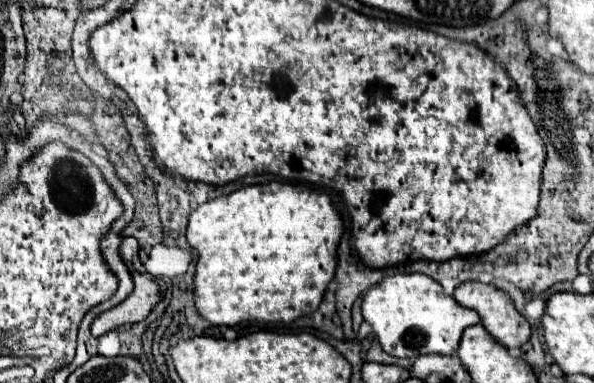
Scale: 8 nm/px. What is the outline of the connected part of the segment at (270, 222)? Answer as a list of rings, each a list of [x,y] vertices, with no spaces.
[[[271,181],[267,185],[253,185],[253,187],[245,187],[245,189],[231,193],[231,195],[223,195],[223,197],[217,197],[217,199],[211,199],[211,201],[199,205],[199,209],[195,209],[191,213],[189,225],[187,225],[187,243],[193,251],[199,253],[199,259],[195,265],[195,277],[193,277],[195,307],[197,307],[199,315],[213,325],[237,325],[241,321],[267,321],[267,323],[285,321],[285,323],[291,323],[303,315],[313,313],[323,299],[327,283],[333,279],[335,265],[337,265],[335,251],[337,251],[341,235],[343,235],[343,221],[341,221],[339,213],[333,209],[329,195],[323,191],[313,191],[307,187],[291,185],[291,183]]]

